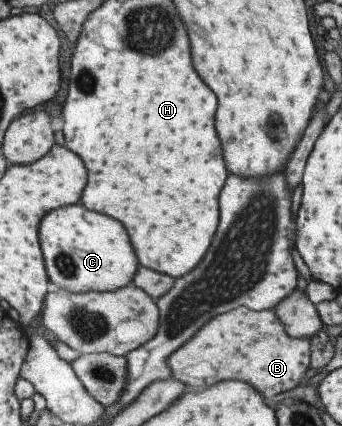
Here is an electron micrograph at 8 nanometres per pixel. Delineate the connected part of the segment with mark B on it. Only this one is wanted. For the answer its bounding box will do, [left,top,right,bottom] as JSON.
[167,306,310,402]

